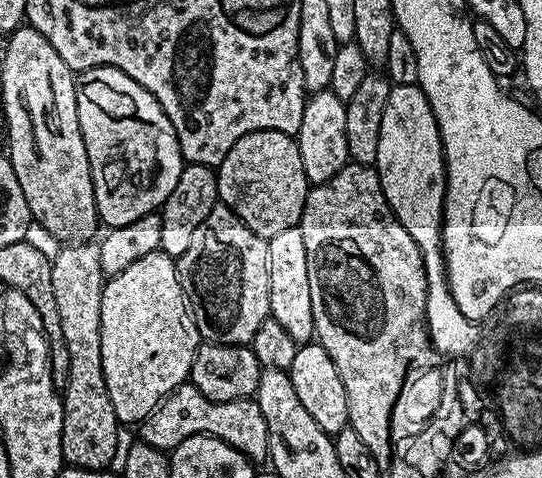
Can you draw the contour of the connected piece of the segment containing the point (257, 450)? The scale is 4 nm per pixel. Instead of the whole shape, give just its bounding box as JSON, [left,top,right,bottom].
[140,381,270,461]

